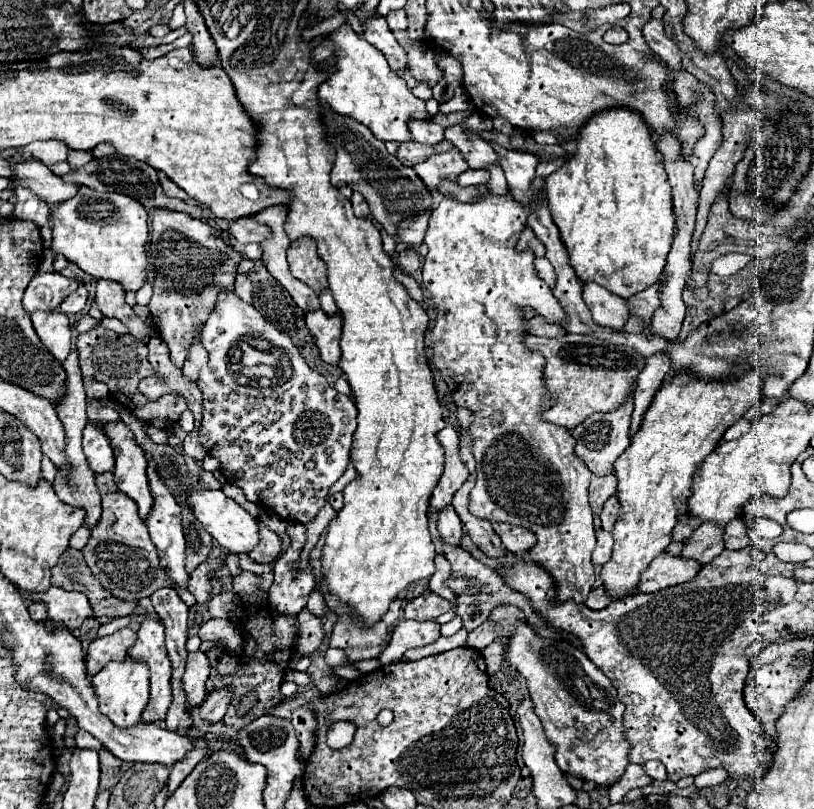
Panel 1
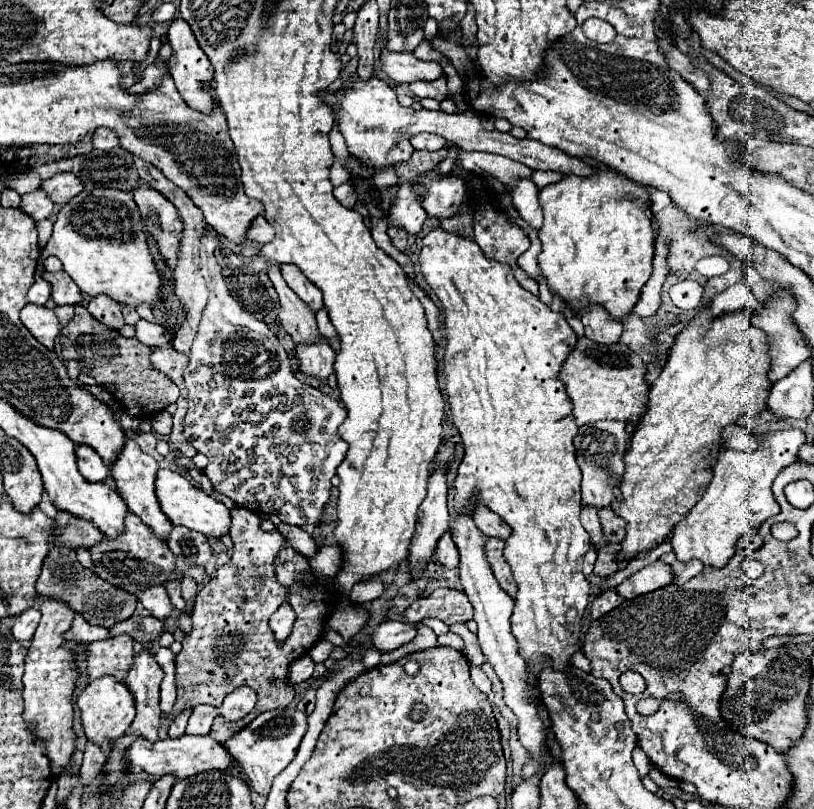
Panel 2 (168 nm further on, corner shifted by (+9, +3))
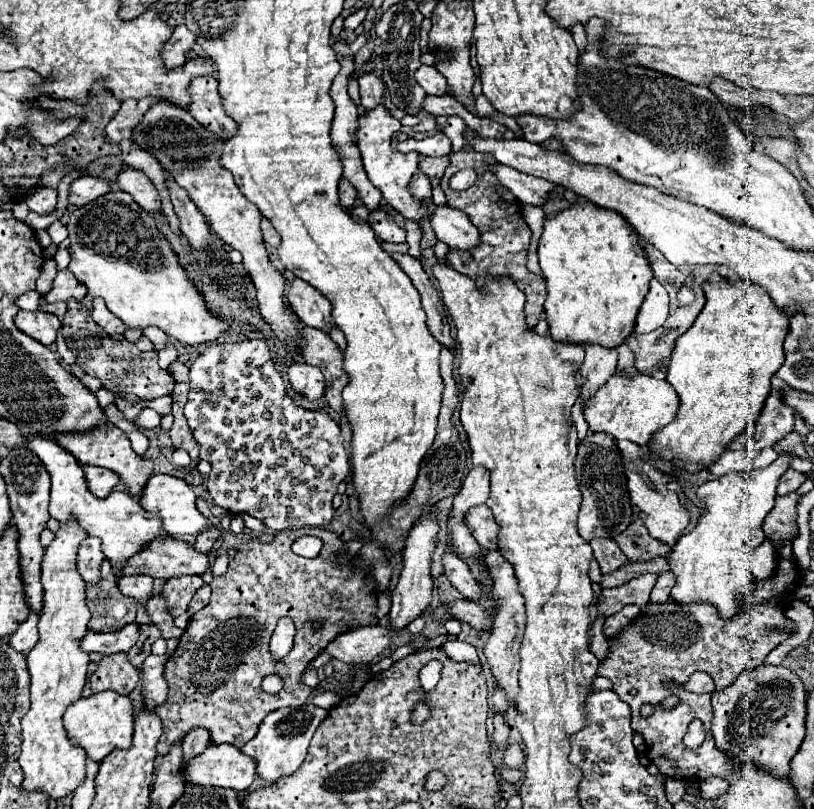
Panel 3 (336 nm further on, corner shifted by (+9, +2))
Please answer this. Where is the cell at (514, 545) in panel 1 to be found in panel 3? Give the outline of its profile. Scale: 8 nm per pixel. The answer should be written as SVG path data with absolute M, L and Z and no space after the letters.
M481 504L469 512L469 528L473 528L473 534L485 544L487 550L497 550L497 536L499 536L499 524L493 518L493 512Z

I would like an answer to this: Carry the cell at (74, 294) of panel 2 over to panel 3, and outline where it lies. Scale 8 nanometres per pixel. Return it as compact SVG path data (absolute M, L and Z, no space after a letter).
M61 270L57 272L55 280L53 280L53 288L45 294L45 300L47 302L59 302L59 300L69 300L69 298L75 298L75 300L83 300L85 296L85 286L81 282L77 282L77 278L69 272L69 270Z

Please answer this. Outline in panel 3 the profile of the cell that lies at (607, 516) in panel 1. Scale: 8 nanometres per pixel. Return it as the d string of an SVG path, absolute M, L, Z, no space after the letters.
M635 518L627 526L627 530L617 534L613 540L619 544L619 548L623 550L623 554L629 560L641 560L641 558L651 560L655 556L667 556L671 552L669 546L665 546L649 536L641 518Z

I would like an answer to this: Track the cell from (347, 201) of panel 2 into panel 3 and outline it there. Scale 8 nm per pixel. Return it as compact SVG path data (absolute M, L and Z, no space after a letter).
M341 180L341 182L339 182L339 200L341 200L341 206L343 206L343 208L353 208L355 198L357 198L355 188L353 188L347 180Z

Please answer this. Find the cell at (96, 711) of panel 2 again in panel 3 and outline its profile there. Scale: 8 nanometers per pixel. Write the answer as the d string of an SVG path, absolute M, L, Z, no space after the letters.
M103 690L97 694L91 694L89 698L81 698L75 704L71 704L63 716L65 730L69 732L69 738L79 744L89 758L101 762L113 748L129 748L133 738L133 704L129 698L113 692Z

